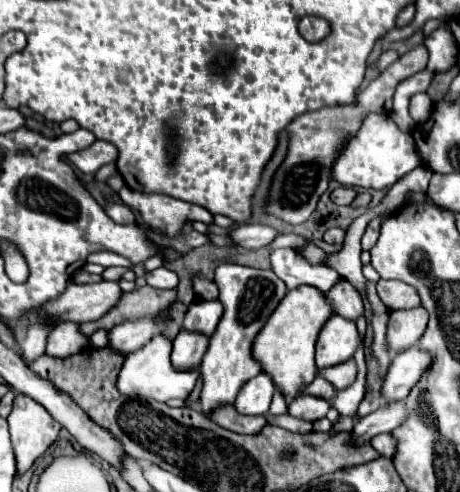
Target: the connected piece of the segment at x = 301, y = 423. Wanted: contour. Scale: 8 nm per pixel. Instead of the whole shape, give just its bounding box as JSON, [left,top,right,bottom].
[266,413,313,434]

